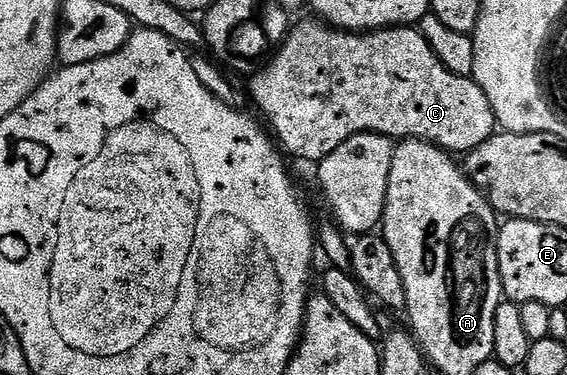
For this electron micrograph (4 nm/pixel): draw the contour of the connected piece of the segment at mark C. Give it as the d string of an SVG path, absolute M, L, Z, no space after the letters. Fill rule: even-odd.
M319 18L311 19L302 21L297 28L295 25L284 37L284 43L275 49L271 59L251 77L251 103L253 100L260 107L261 114L268 119L267 127L289 157L322 161L342 142L363 132L409 140L429 140L449 154L467 154L482 146L482 142L497 131L498 114L490 106L490 98L482 94L475 80L450 74L450 70L438 62L426 38L422 38L419 27L345 32Z

